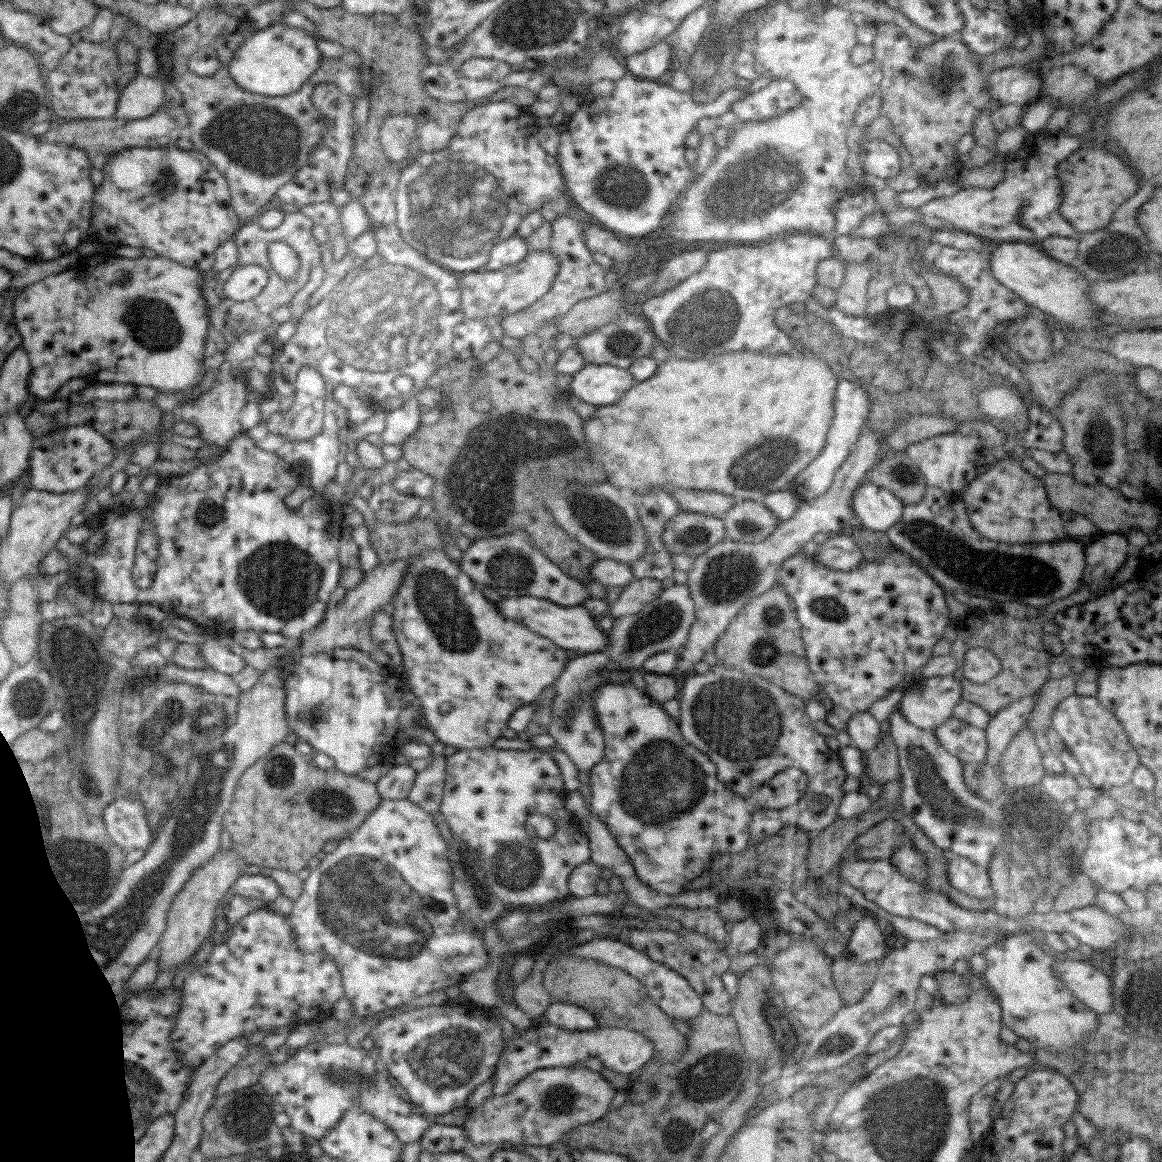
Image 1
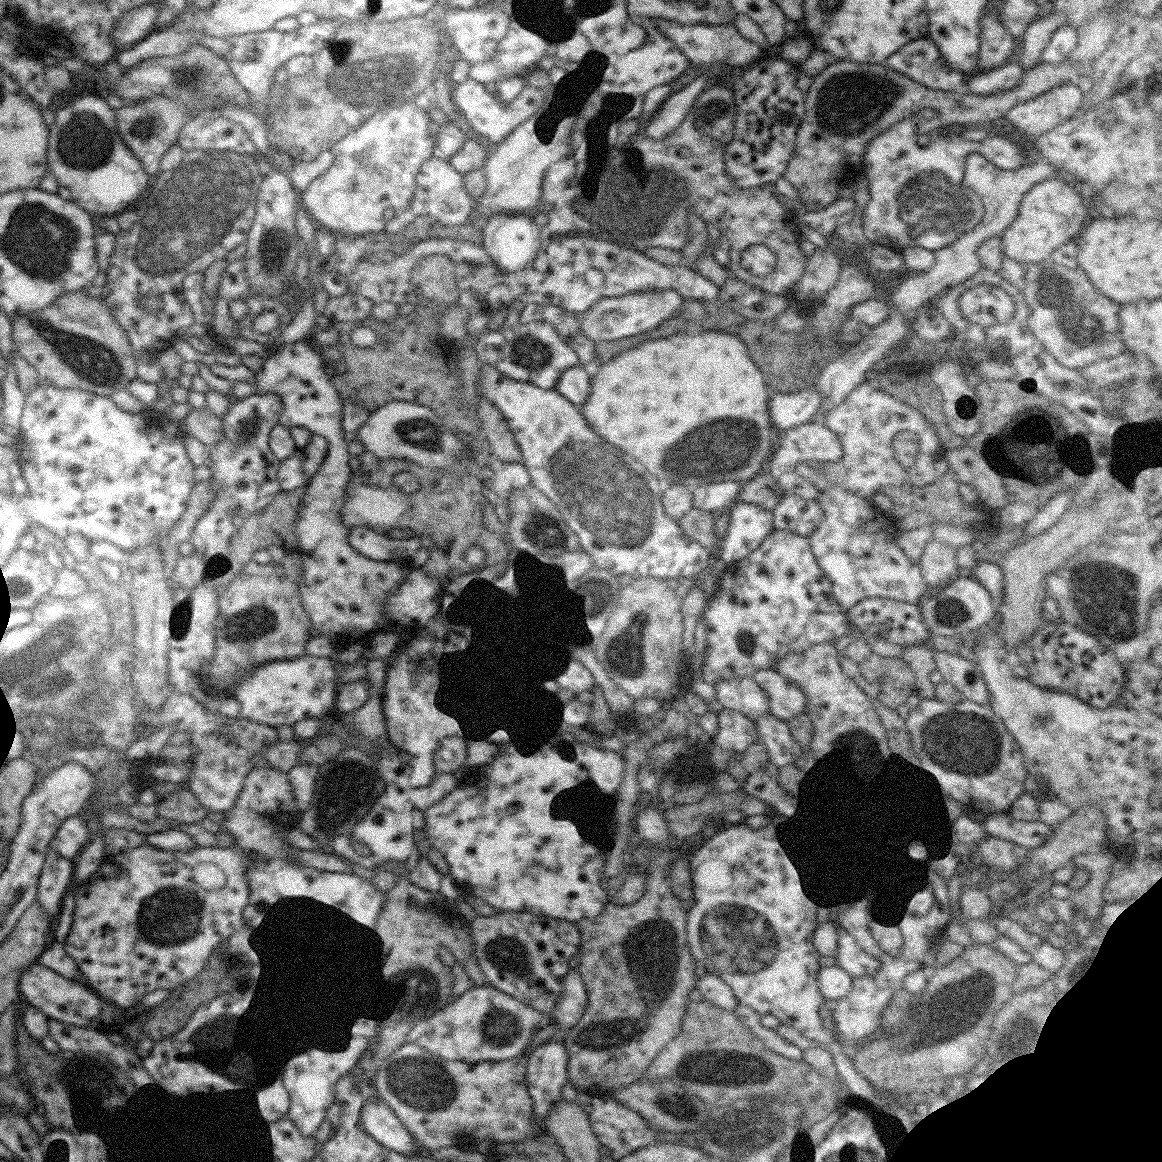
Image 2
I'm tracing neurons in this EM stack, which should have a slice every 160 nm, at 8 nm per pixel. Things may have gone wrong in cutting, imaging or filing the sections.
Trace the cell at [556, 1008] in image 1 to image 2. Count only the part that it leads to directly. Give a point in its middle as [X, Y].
[486, 1026]

